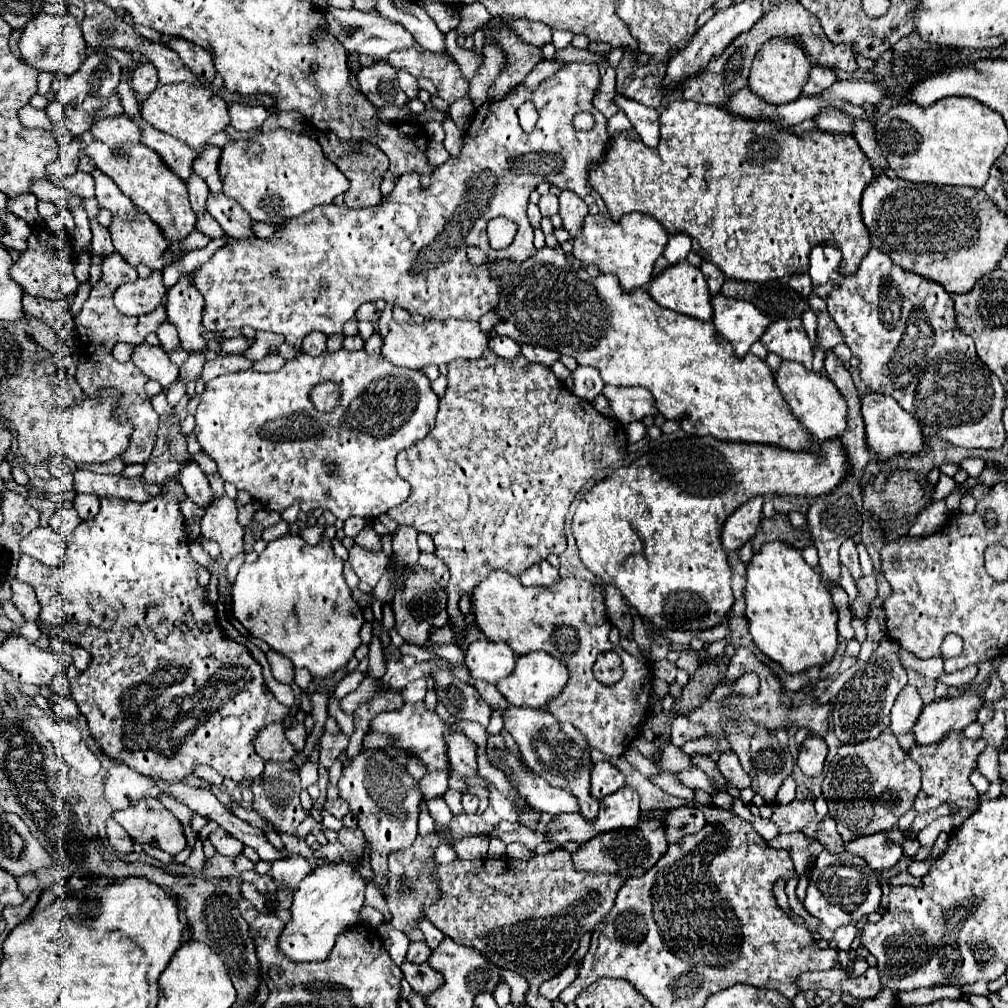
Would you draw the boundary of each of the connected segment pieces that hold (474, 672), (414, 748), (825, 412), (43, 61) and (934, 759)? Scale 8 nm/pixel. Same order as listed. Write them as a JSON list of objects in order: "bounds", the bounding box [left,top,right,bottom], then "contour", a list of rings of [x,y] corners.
[{"bounds":[465,639,515,683],"contour":[[[479,639],[469,645],[465,653],[465,665],[469,667],[473,679],[497,683],[515,669],[515,653],[503,641],[495,643],[489,639]]]},{"bounds":[371,701,461,773],"contour":[[[423,701],[411,705],[405,703],[395,711],[381,711],[371,719],[371,733],[385,733],[391,739],[391,745],[415,755],[427,767],[427,771],[447,771],[449,773],[449,757],[447,757],[447,741],[445,735],[453,731],[461,731],[457,725],[445,723],[433,709],[427,709]]]},{"bounds":[775,361,847,441],"contour":[[[783,361],[779,371],[775,371],[775,381],[789,403],[791,413],[811,431],[813,437],[817,437],[817,441],[831,441],[843,435],[847,427],[847,403],[839,389],[823,373],[807,371],[795,361]]]},{"bounds":[19,13,87,75],"contour":[[[39,13],[37,17],[33,17],[21,33],[19,49],[21,49],[23,61],[27,65],[31,65],[39,71],[63,73],[63,75],[75,73],[87,57],[87,53],[85,53],[87,45],[85,45],[83,33],[81,33],[81,23],[71,13],[59,13],[59,15]]]},{"bounds":[909,731,987,811],"contour":[[[957,731],[947,735],[947,739],[943,739],[939,745],[915,745],[909,753],[911,753],[911,759],[915,759],[921,765],[923,785],[921,785],[921,791],[915,799],[915,803],[913,803],[913,809],[929,811],[929,809],[939,807],[945,801],[949,801],[957,807],[965,807],[965,809],[977,807],[979,793],[969,783],[969,773],[977,767],[977,757],[985,749],[985,745],[987,743],[983,739],[969,741],[963,737],[963,733],[957,733]]]}]

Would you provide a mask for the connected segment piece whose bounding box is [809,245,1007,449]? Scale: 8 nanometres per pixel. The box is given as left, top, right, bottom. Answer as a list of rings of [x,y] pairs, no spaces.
[[[819,245],[819,247],[813,247],[811,249],[811,255],[809,255],[809,275],[811,275],[811,281],[813,281],[813,293],[819,295],[827,307],[829,307],[829,313],[833,317],[833,321],[837,323],[837,327],[843,331],[843,337],[845,337],[845,343],[849,345],[849,349],[853,351],[853,355],[859,355],[859,371],[861,371],[861,379],[877,393],[883,393],[883,395],[891,395],[907,413],[911,413],[921,425],[923,425],[923,433],[929,437],[929,435],[935,435],[939,431],[939,437],[949,441],[949,443],[955,443],[957,447],[967,447],[967,449],[1001,449],[1007,433],[1003,429],[1003,423],[1001,423],[1001,417],[1003,417],[1003,409],[1005,409],[1005,387],[1001,385],[999,377],[995,373],[989,371],[989,367],[977,359],[977,353],[975,353],[975,345],[973,345],[973,339],[963,335],[957,327],[955,327],[955,309],[953,309],[953,299],[947,291],[943,291],[943,287],[939,283],[933,283],[929,279],[923,279],[915,273],[907,273],[905,269],[897,267],[885,253],[877,251],[875,247],[869,249],[869,253],[863,257],[861,261],[861,267],[857,273],[853,275],[843,275],[839,271],[839,265],[842,260],[842,253],[839,249],[833,249],[829,245]]]

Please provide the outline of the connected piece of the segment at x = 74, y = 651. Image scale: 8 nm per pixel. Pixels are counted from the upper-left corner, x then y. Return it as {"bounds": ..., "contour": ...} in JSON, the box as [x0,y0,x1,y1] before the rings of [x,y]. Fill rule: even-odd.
{"bounds":[61,641,91,671],"contour":[[[63,641],[63,649],[61,649],[61,651],[65,651],[65,653],[73,659],[73,665],[75,665],[79,671],[85,671],[85,669],[87,669],[87,665],[89,665],[89,661],[91,661],[91,653],[89,653],[89,651],[85,651],[83,647],[65,643],[65,641]]]}

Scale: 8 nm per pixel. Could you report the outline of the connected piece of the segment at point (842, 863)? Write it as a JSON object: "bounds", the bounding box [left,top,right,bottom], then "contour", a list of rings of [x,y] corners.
{"bounds":[805,853,881,931],"contour":[[[819,853],[817,867],[811,875],[807,897],[805,897],[805,909],[817,917],[821,923],[825,923],[831,931],[861,921],[865,915],[875,913],[881,899],[881,873],[873,871],[869,863],[855,855],[855,853]]]}

